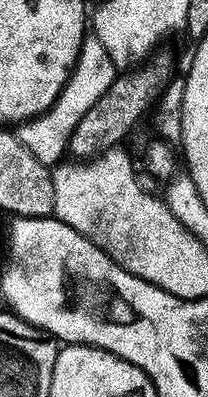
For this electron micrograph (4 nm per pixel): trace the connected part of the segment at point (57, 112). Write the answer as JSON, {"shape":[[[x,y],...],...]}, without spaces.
{"shape":[[[94,34],[84,35],[79,56],[75,59],[65,86],[59,91],[59,97],[51,103],[46,112],[18,125],[19,141],[31,151],[33,158],[48,166],[62,161],[68,155],[71,135],[73,130],[77,130],[77,122],[81,122],[81,118],[85,118],[85,113],[93,107],[93,102],[97,102],[97,98],[101,98],[105,90],[109,90],[116,75],[115,63],[109,58],[109,54],[105,54],[105,46],[101,46]]]}

